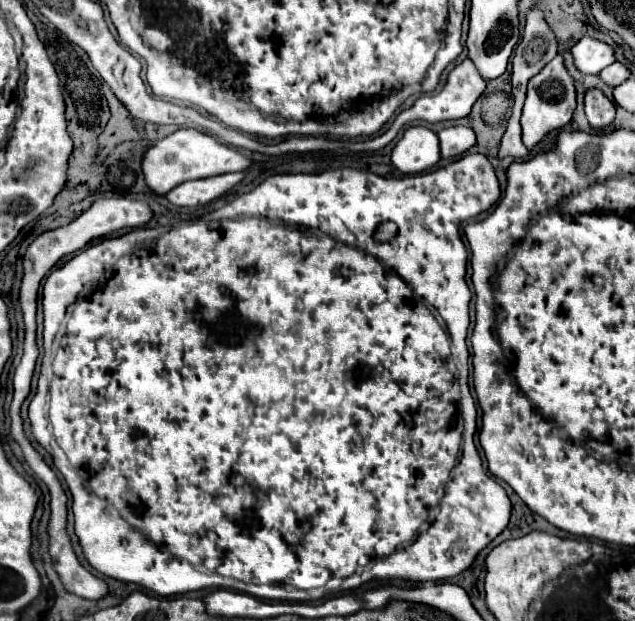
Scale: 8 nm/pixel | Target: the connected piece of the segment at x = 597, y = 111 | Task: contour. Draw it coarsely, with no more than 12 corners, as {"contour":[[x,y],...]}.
{"contour":[[598,88],[586,90],[588,122],[612,124],[616,104]]}

